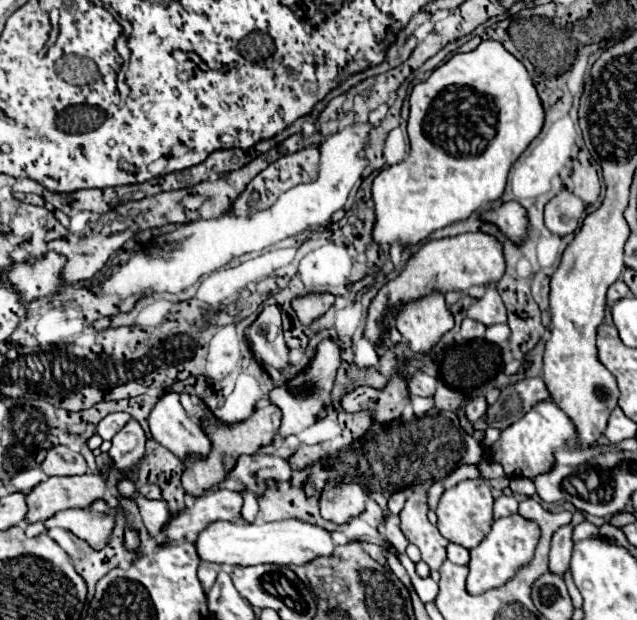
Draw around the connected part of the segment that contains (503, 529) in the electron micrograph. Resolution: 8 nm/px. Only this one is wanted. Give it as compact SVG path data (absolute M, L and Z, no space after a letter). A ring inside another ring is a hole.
M519 514L495 520L491 526L491 532L485 536L485 540L471 550L467 590L471 594L479 594L479 592L485 592L487 588L497 588L499 584L505 584L523 564L527 564L531 560L537 538L539 538L537 524L521 518Z

